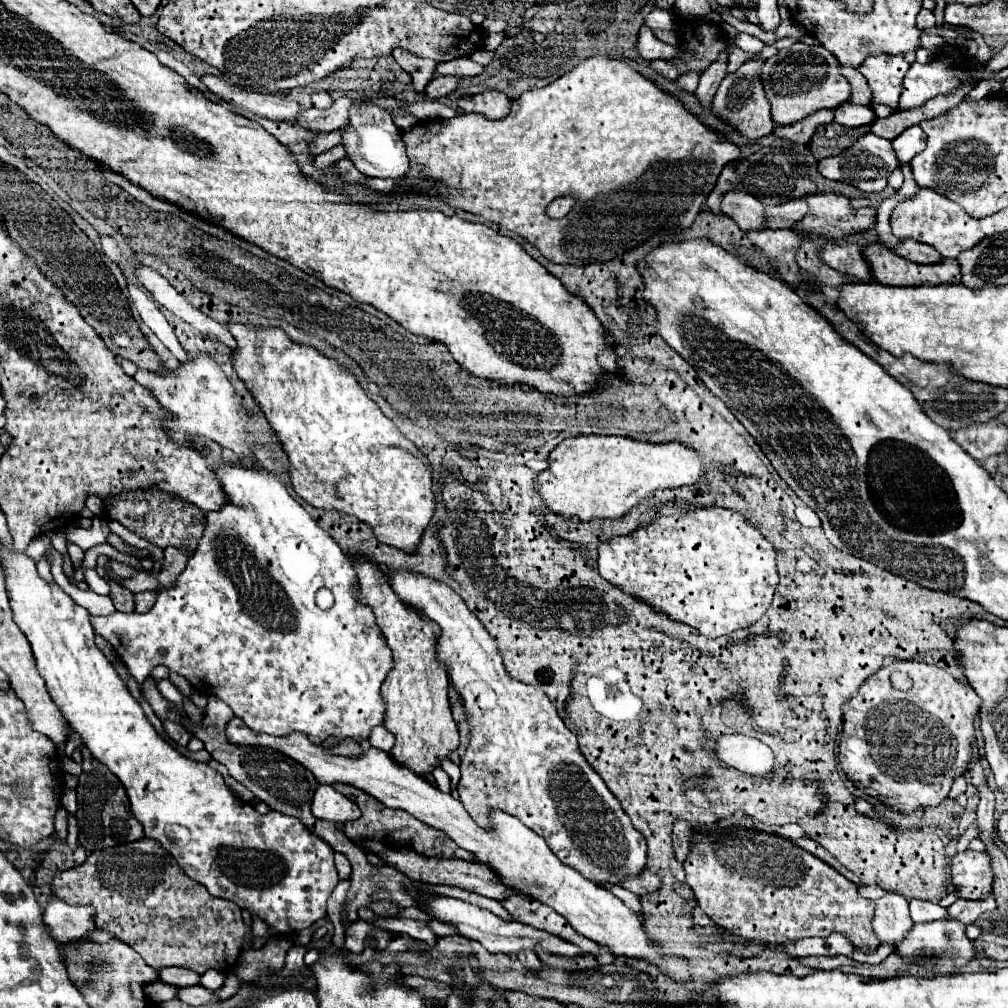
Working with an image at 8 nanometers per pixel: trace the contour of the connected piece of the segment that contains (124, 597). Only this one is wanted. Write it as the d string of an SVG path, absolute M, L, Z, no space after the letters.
M111 583L109 597L111 597L111 601L113 601L113 605L115 605L117 611L121 611L121 613L131 613L131 611L135 611L133 593L127 591L125 587L121 587L121 585L117 585L117 583Z

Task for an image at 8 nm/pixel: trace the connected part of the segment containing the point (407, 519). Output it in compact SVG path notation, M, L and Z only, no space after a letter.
M229 323L229 331L237 341L233 367L283 445L289 461L287 471L297 495L317 509L335 509L355 515L373 529L377 541L405 553L415 553L435 513L431 467L425 455L383 415L377 403L365 395L355 375L333 359L327 359L313 347L293 343L281 329L251 331L241 323Z

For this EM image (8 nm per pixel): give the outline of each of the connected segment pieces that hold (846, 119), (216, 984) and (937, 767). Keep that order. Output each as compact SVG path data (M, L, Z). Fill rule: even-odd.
M845 103L837 109L835 119L837 119L837 123L841 123L845 127L861 127L861 125L871 125L877 119L877 115L871 107Z
M209 969L209 971L205 971L205 973L201 975L199 985L203 985L203 987L209 989L209 991L217 991L217 989L221 989L223 981L225 981L225 973L221 973L221 971L217 971L217 969Z
M893 661L871 675L843 707L843 731L839 741L841 769L865 795L903 815L915 809L937 807L947 799L953 781L967 771L965 763L971 757L969 751L975 735L973 715L979 707L981 699L971 685L955 681L951 673L921 661ZM893 671L905 671L913 679L913 687L909 691L897 691L889 681Z

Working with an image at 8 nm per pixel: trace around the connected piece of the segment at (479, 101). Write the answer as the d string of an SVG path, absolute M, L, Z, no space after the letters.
M477 93L459 99L463 113L479 113L487 119L505 119L511 111L511 99L505 93Z

